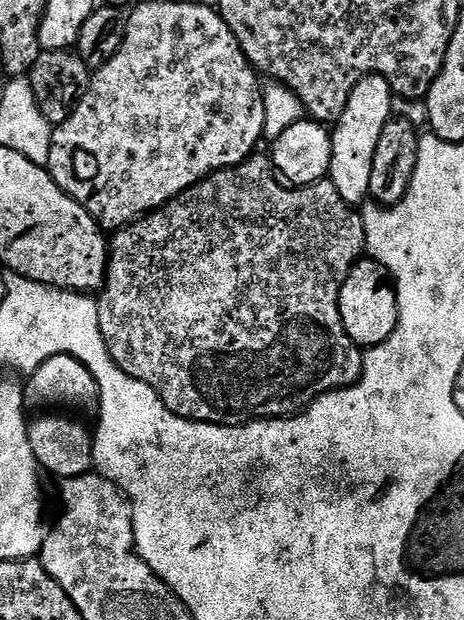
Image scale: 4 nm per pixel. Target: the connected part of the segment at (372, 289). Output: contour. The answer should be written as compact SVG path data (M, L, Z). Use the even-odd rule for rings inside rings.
M366 256L348 272L340 288L340 316L344 332L359 348L379 346L396 328L398 319L398 291L390 277L389 270Z

